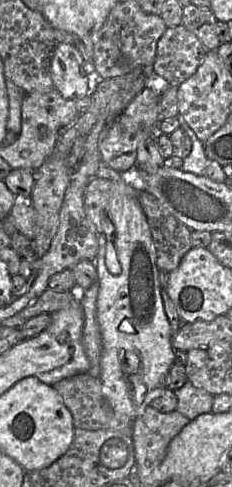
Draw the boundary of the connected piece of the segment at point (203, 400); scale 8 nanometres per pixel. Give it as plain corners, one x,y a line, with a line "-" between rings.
187,381
181,388
174,390
178,399
176,411
186,416
190,421
201,414
211,413
214,396
196,388

